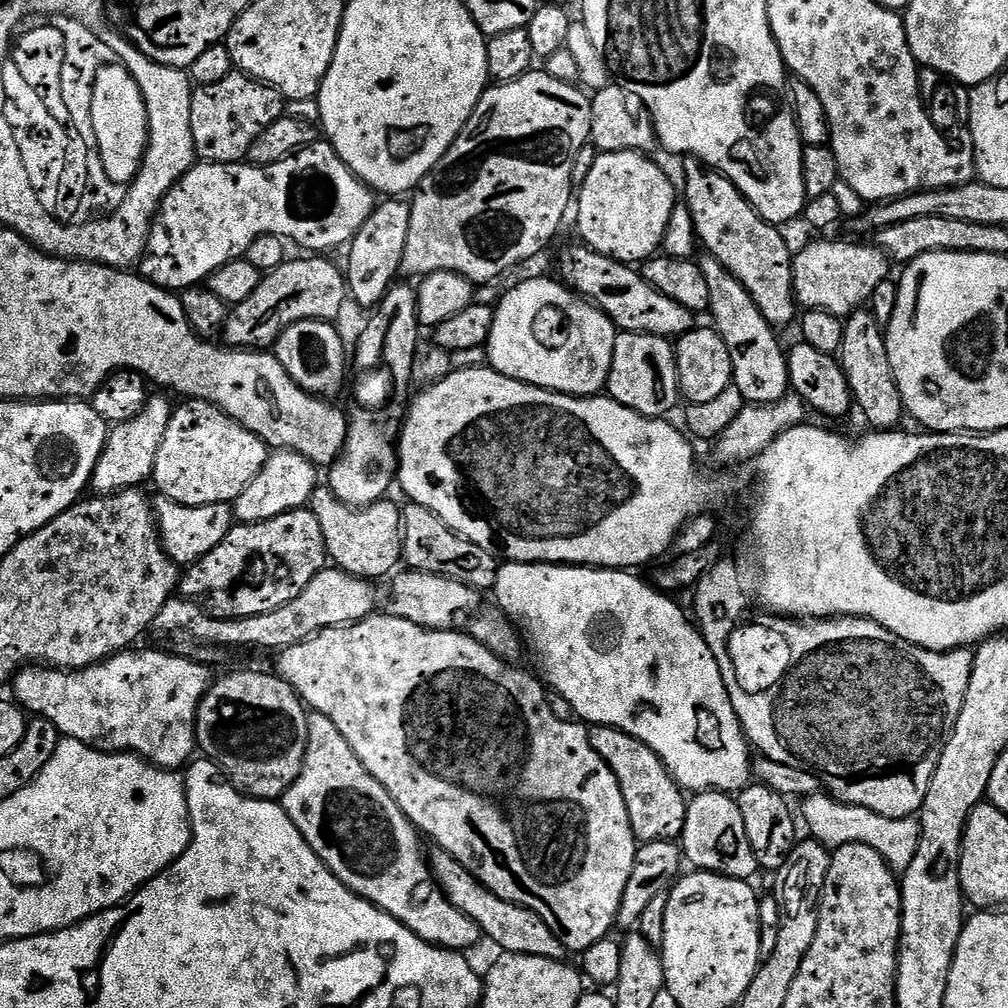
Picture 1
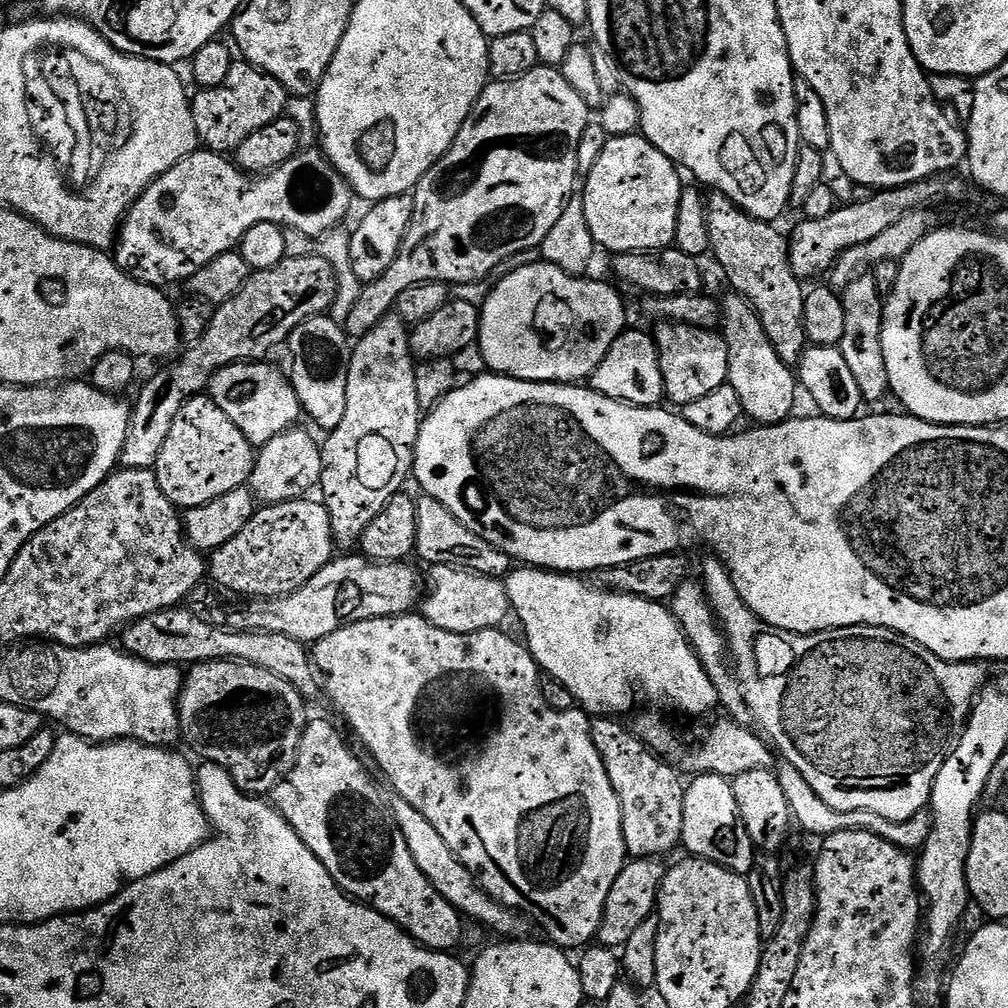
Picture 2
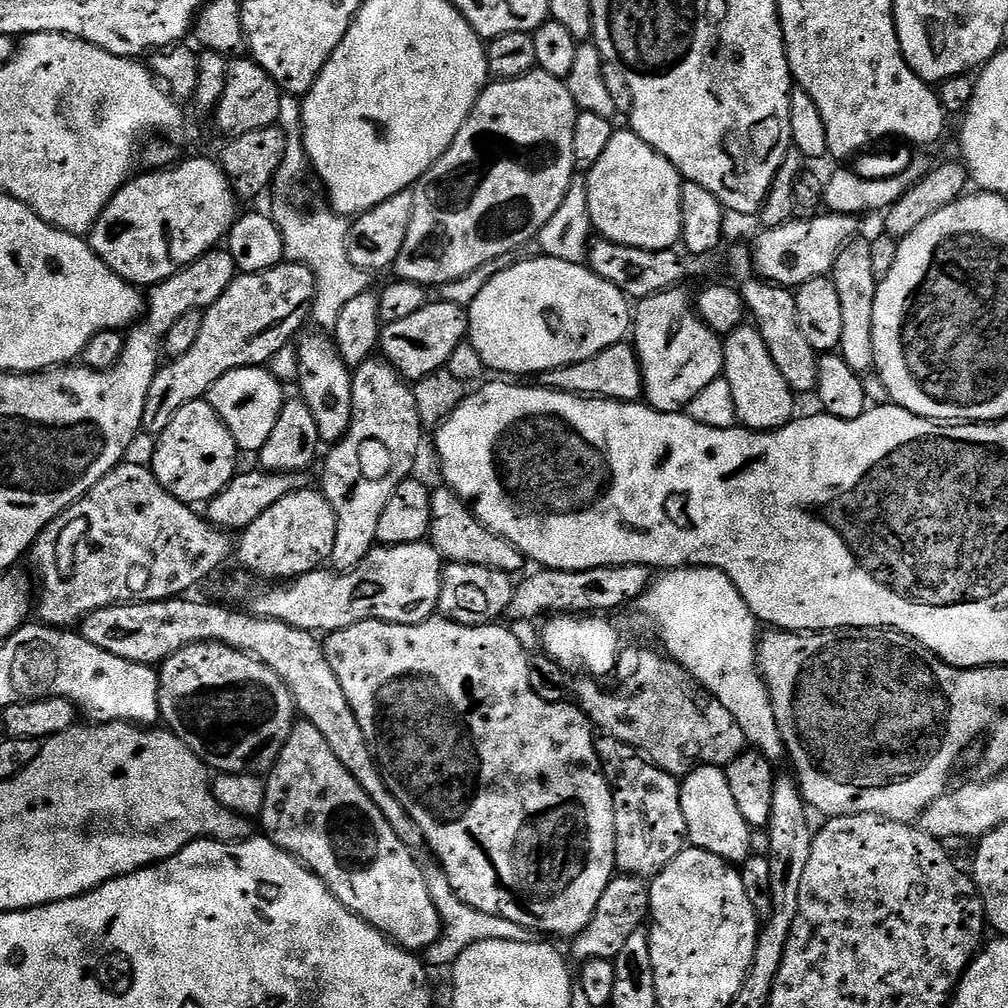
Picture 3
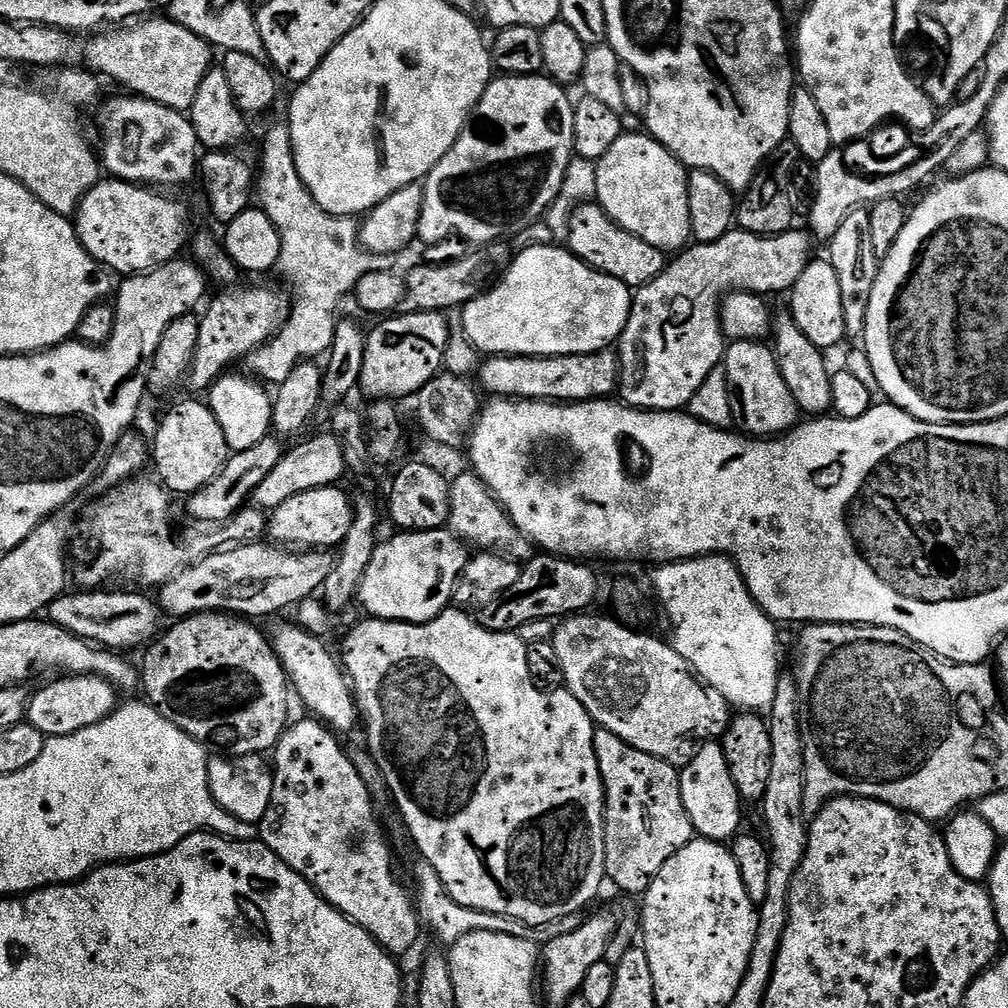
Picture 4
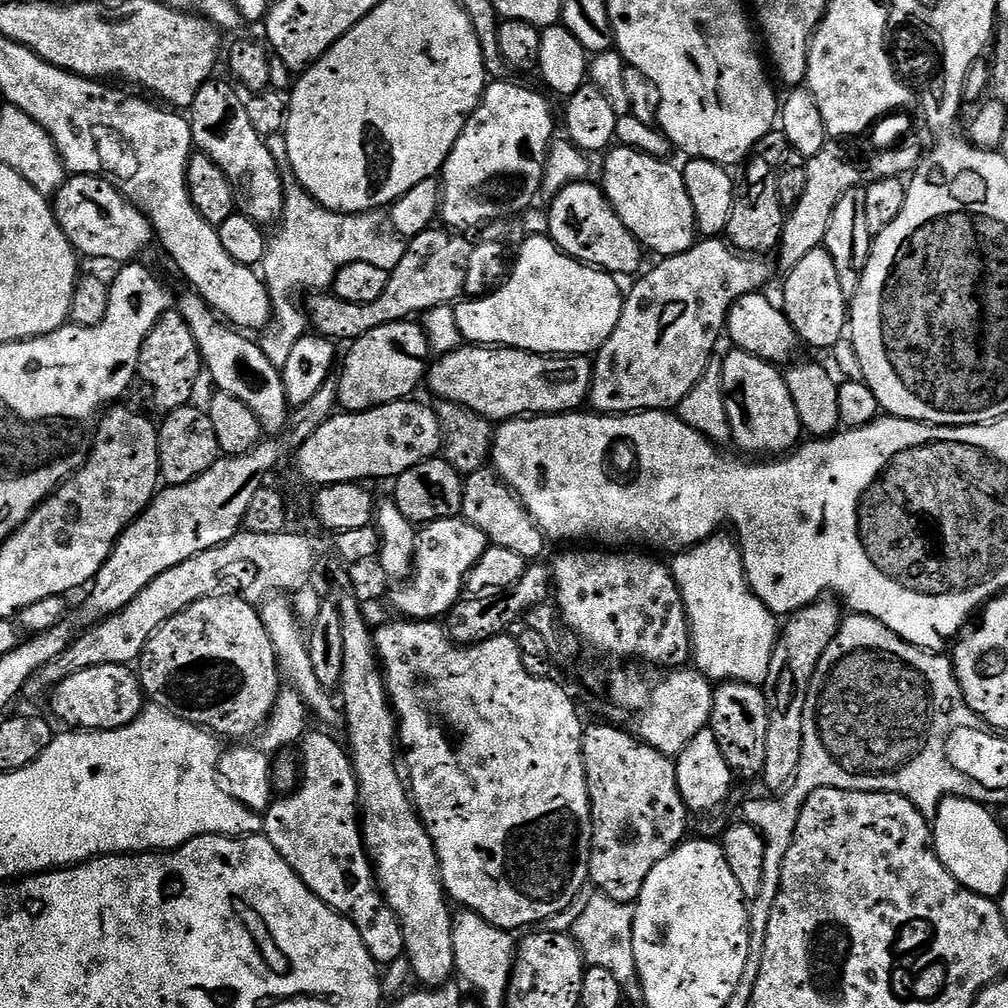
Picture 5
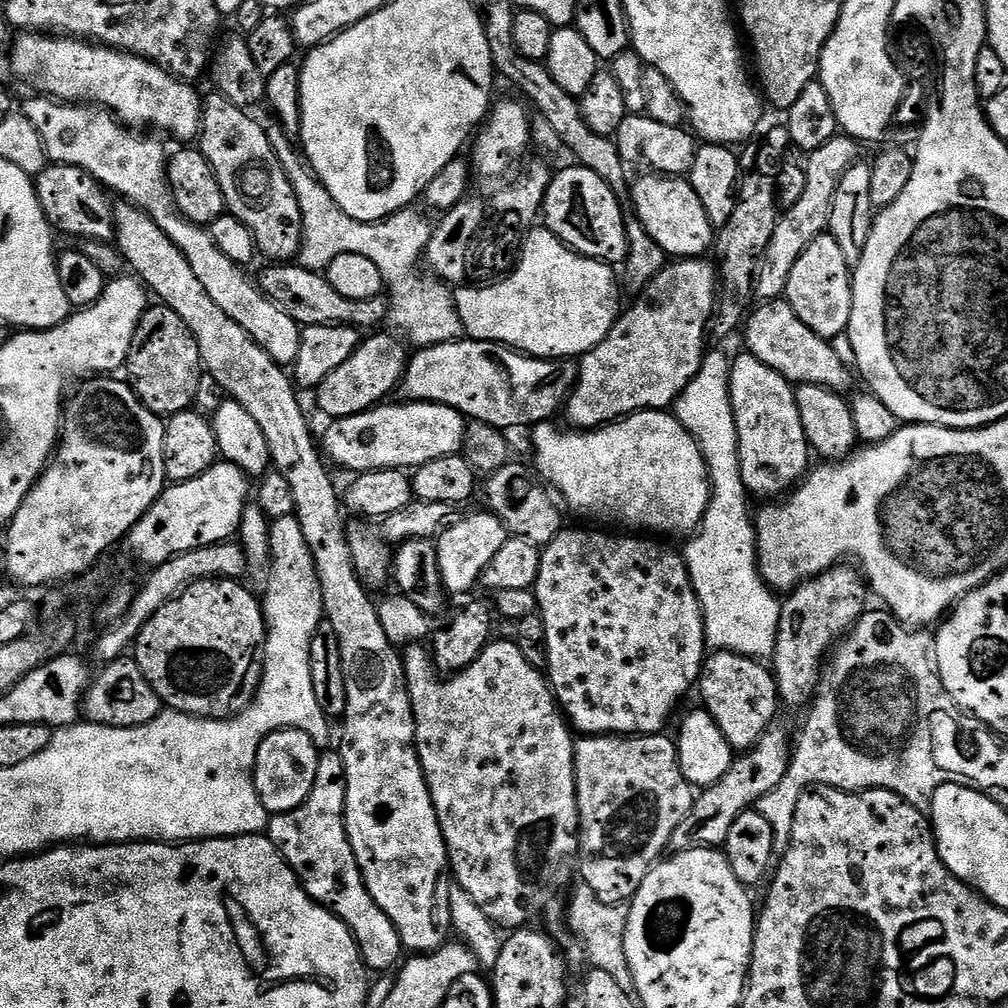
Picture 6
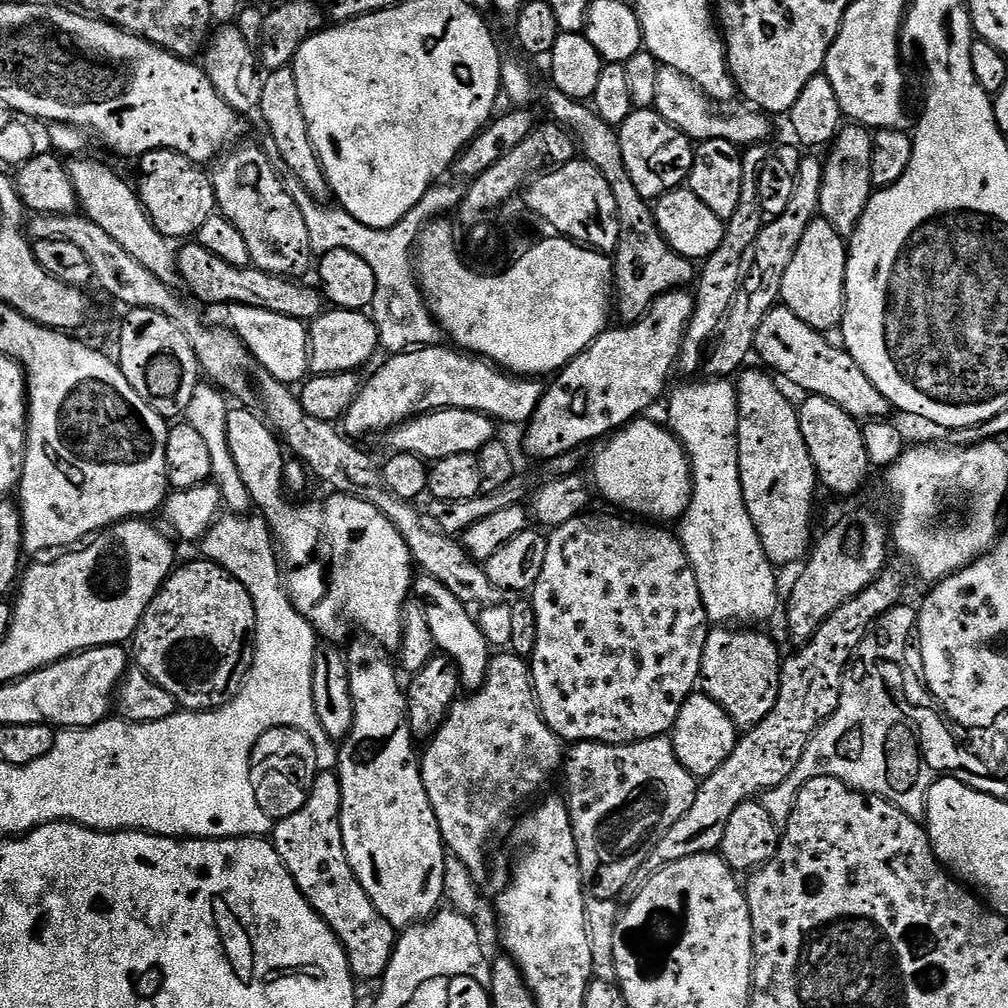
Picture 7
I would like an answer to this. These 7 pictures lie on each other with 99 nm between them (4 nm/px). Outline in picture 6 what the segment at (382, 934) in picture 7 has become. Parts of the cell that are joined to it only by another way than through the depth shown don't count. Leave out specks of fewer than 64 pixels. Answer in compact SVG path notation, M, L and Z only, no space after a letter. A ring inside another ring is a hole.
M325 751L320 757L314 788L308 800L293 812L273 815L268 821L266 834L286 863L295 870L300 885L308 891L308 897L326 911L333 912L352 931L364 967L373 973L384 974L401 963L402 945L398 930L394 930L394 922L390 922L390 918L382 914L378 902L370 898L370 890L354 858L344 825L345 802L344 763L339 751Z

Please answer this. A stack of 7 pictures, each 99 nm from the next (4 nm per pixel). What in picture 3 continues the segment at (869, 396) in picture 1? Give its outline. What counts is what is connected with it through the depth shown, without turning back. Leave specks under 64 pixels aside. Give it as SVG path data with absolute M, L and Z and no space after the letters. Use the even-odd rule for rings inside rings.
M857 238L851 240L838 254L836 266L830 273L830 278L838 290L838 303L842 305L842 342L838 349L844 357L846 366L861 374L873 371L874 358L874 298L878 278L874 274L870 250L872 240Z

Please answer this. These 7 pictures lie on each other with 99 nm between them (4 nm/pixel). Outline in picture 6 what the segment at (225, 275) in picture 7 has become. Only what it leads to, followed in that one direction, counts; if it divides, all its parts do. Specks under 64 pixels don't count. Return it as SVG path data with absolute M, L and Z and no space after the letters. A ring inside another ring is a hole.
M272 262L260 272L258 287L264 297L282 314L290 314L294 322L301 326L326 326L327 324L341 324L367 330L375 324L383 325L388 314L388 305L383 299L355 300L342 298L334 286L330 286L327 275L323 271L312 271L299 262Z

